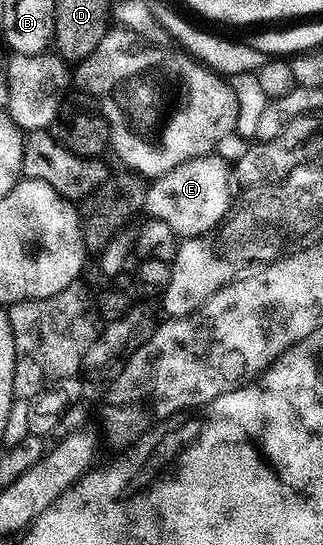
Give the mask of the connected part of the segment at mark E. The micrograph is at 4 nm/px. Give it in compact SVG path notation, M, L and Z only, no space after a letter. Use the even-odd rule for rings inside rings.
M212 153L189 160L156 178L146 188L144 212L152 218L163 220L181 239L191 239L211 231L227 215L233 201L233 194L229 191L231 175L228 164L226 167L224 161L217 156Z

